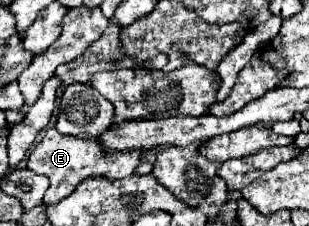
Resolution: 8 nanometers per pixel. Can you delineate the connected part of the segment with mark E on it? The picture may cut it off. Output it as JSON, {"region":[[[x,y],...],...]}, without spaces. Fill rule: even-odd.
{"region":[[[49,130],[45,134],[45,140],[39,142],[27,160],[27,168],[35,174],[43,174],[49,178],[49,192],[45,192],[45,204],[55,204],[67,194],[75,190],[79,180],[91,176],[91,174],[103,174],[107,178],[125,178],[127,174],[133,174],[135,168],[143,162],[145,150],[131,150],[131,152],[105,152],[103,144],[99,140],[79,140],[73,136],[63,136],[57,130]]]}

